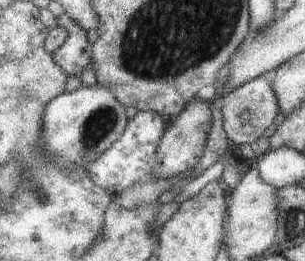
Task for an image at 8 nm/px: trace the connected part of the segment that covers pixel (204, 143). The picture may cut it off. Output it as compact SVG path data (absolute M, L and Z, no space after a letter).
M207 100L190 103L176 118L170 120L169 129L165 132L158 147L158 162L156 176L160 179L175 179L175 175L193 169L197 161L201 161L205 148L208 147L210 122L213 121L213 111Z

